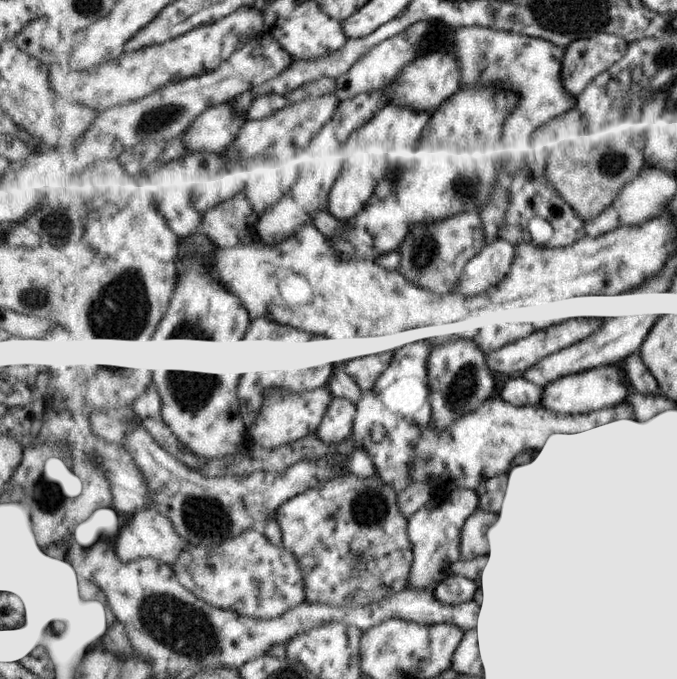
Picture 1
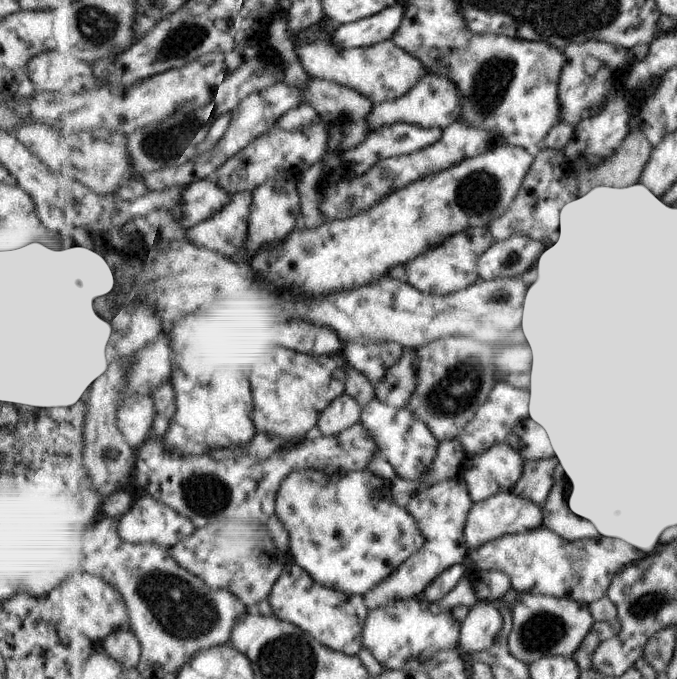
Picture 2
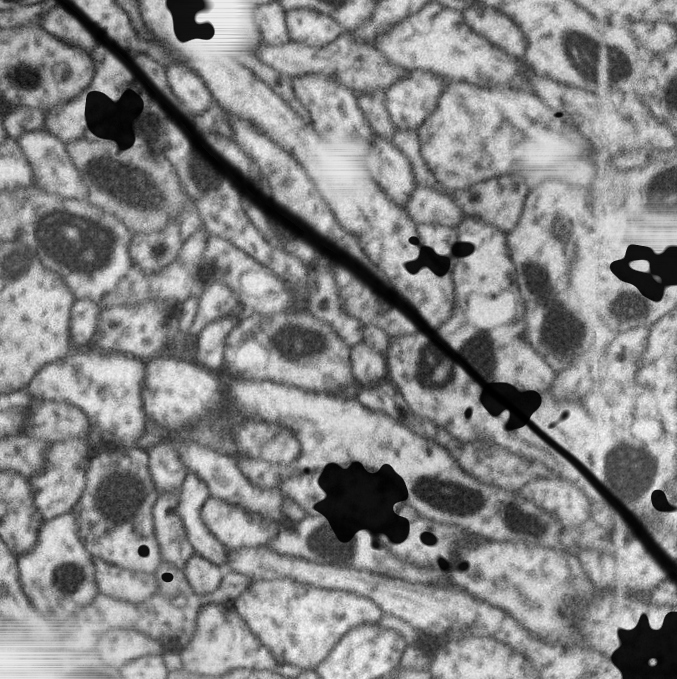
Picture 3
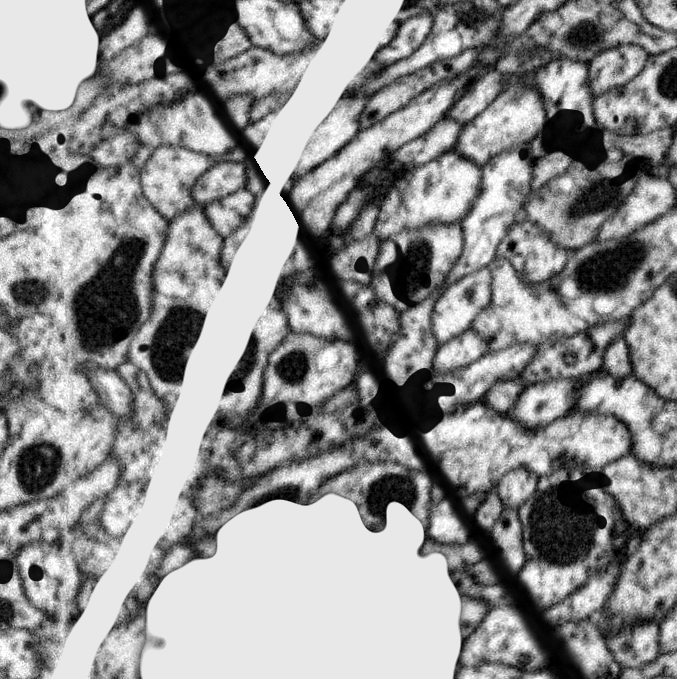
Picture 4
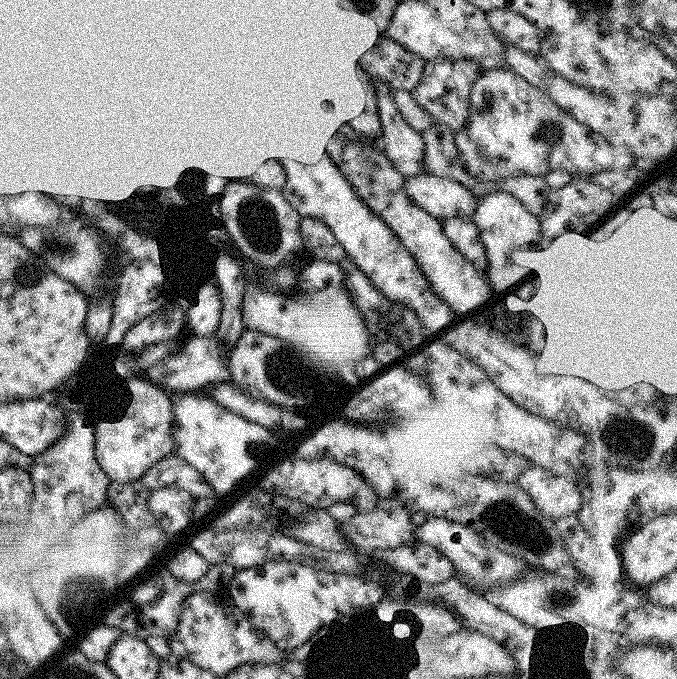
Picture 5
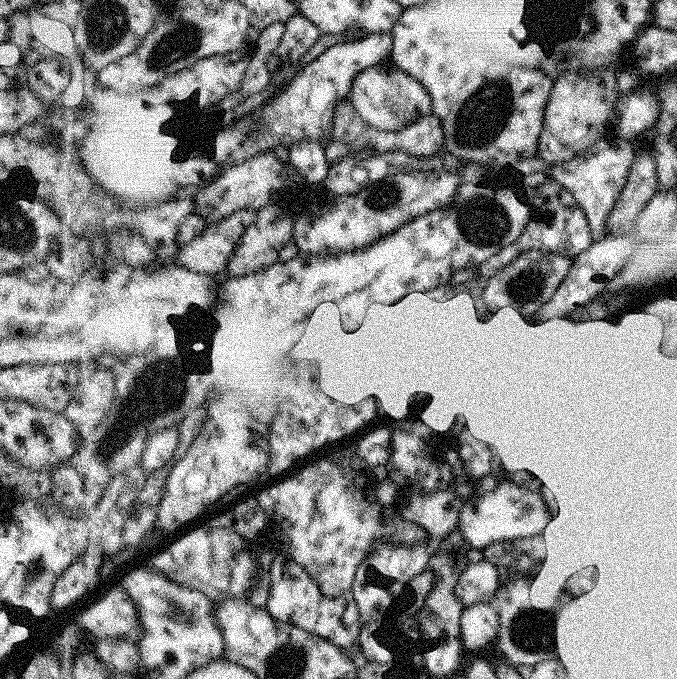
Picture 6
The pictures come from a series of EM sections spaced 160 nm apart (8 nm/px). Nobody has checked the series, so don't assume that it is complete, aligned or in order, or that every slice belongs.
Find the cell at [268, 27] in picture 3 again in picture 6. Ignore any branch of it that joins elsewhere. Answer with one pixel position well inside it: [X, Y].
[306, 110]

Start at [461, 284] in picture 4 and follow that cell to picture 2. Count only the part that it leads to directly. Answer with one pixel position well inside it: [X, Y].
[513, 257]

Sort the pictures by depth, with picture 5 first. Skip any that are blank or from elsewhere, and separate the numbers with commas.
5, 3, 4, 1, 2, 6

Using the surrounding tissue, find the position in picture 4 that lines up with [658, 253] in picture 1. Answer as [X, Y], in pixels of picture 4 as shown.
[657, 275]

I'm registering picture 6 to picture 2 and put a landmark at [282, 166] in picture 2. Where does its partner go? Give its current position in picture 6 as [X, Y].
[275, 185]

